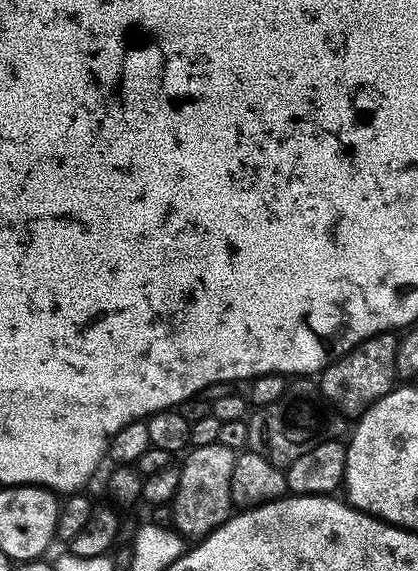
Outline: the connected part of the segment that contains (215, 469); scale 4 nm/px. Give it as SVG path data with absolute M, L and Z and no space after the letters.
M215 442L211 445L193 447L185 457L185 463L180 464L179 489L171 504L173 527L177 534L186 540L200 541L210 535L216 527L222 527L234 510L231 497L231 469L235 469L237 455L231 449L227 449L227 445Z

